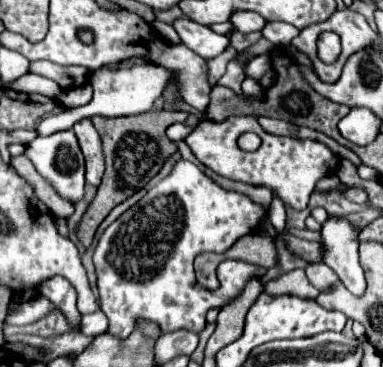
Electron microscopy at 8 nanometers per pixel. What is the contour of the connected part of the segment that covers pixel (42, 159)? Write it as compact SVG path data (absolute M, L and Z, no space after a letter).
M72 129L58 131L48 137L32 139L26 145L26 151L22 155L34 163L36 171L52 185L52 189L55 189L62 198L71 200L74 205L80 199L84 199L84 157L82 157L82 151L78 147L78 141Z

